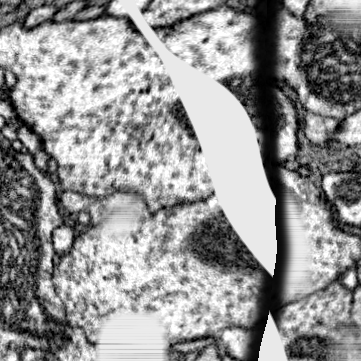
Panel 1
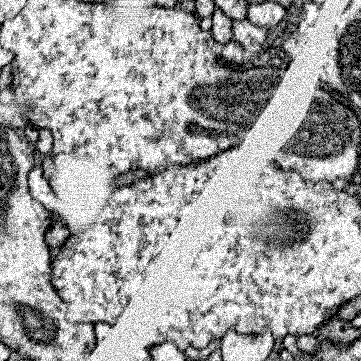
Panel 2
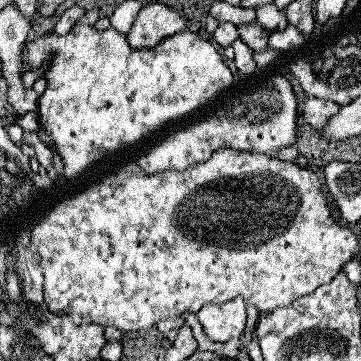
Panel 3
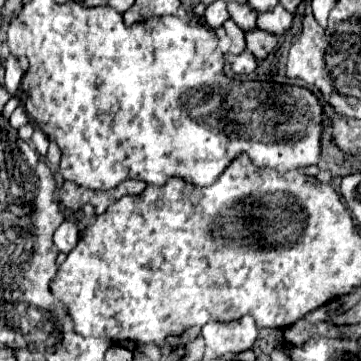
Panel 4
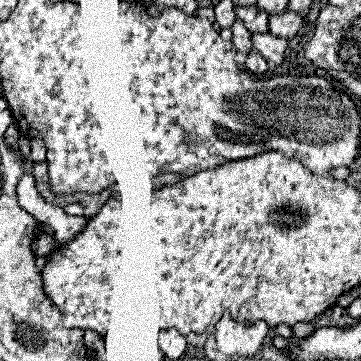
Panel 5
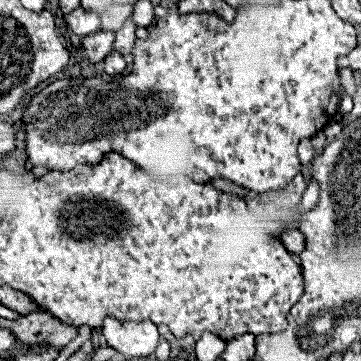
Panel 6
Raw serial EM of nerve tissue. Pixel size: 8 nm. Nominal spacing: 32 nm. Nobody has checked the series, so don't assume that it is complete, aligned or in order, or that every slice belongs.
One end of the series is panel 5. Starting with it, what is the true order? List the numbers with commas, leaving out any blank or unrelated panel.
5, 2, 6, 4, 1, 3

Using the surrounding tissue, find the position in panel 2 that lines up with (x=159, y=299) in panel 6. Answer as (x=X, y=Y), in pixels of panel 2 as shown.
(x=218, y=312)

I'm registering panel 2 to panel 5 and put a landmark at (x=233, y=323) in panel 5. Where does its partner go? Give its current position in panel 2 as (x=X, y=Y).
(x=241, y=337)

